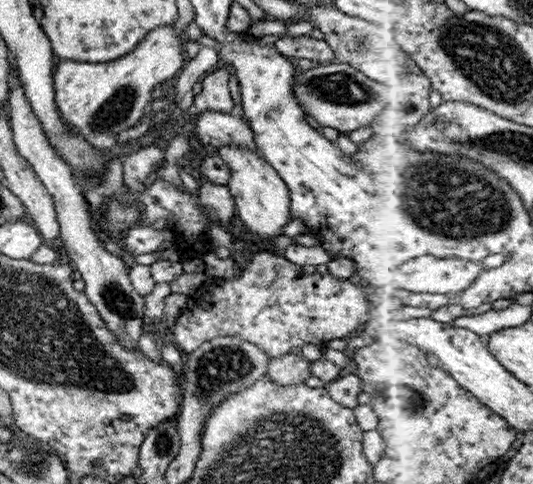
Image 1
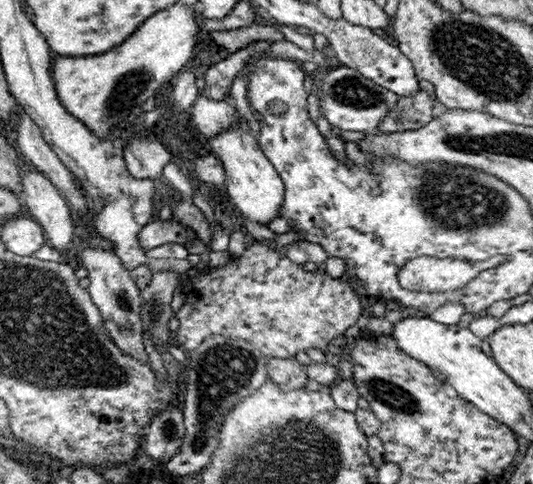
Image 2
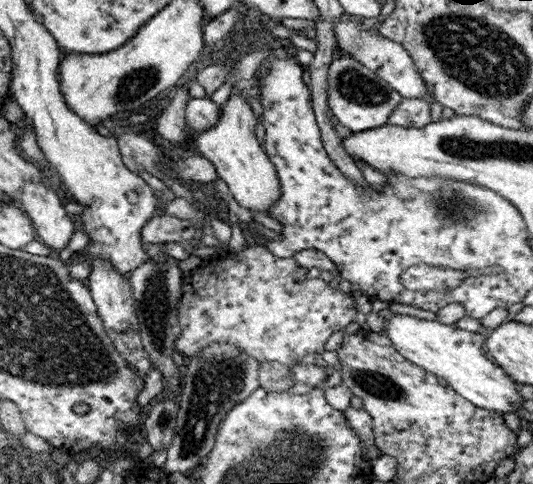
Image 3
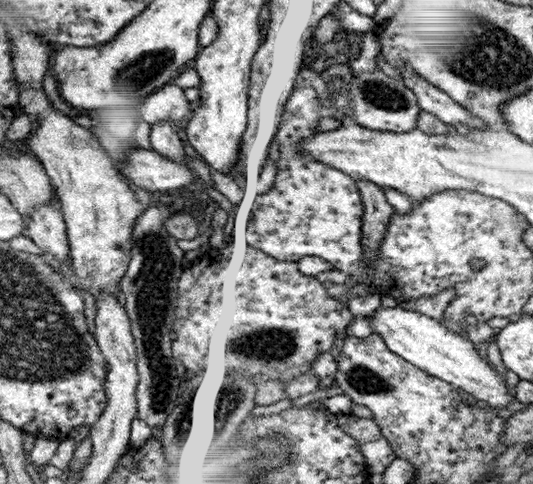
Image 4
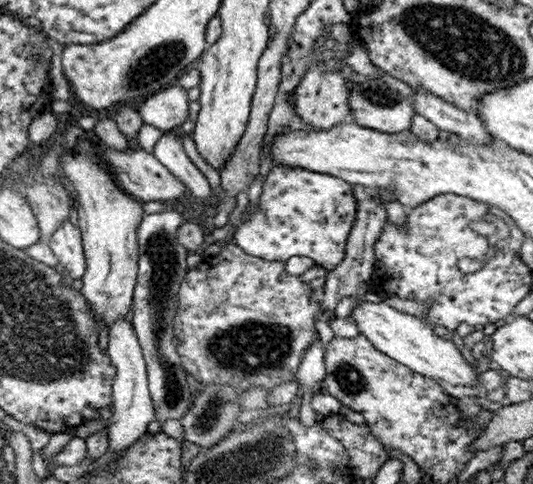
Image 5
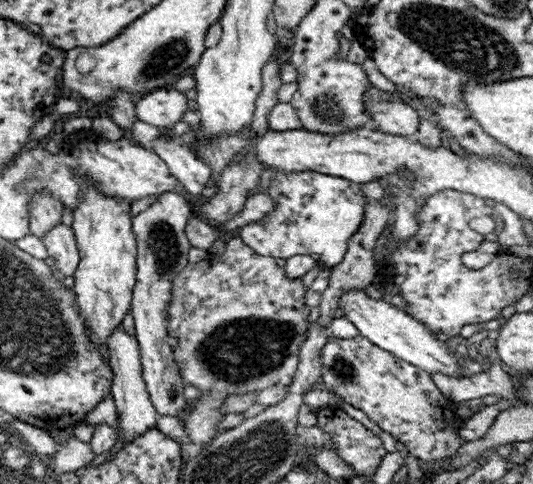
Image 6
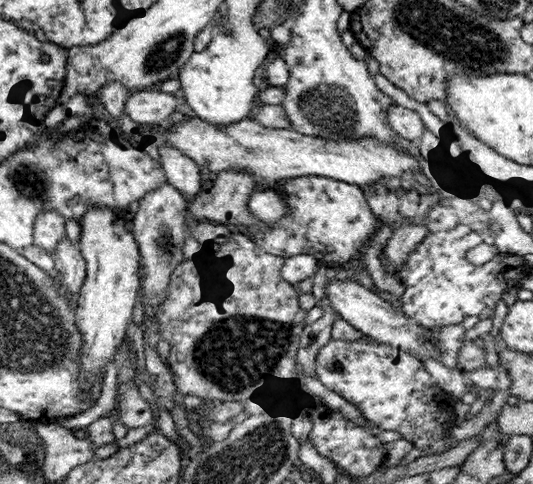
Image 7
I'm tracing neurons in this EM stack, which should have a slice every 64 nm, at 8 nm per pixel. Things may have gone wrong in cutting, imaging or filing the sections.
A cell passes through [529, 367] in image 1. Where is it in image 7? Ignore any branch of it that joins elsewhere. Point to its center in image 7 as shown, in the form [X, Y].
[531, 328]

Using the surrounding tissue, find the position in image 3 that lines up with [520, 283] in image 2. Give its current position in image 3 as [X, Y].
[519, 288]

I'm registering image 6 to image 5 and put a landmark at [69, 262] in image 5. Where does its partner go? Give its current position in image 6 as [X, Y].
[62, 255]

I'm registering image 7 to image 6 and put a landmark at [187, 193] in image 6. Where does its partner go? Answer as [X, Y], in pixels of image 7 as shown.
[183, 188]

